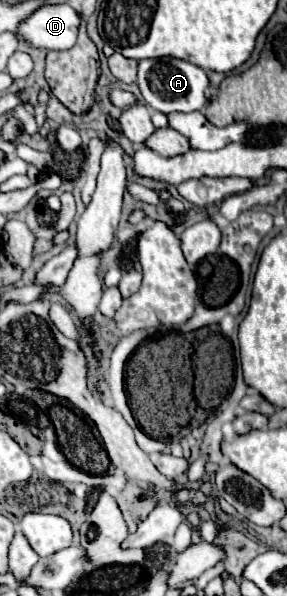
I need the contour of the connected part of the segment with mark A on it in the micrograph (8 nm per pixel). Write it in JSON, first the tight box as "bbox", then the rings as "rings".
{"bbox":[136,56,210,114],"rings":[[[164,56],[164,58],[146,58],[138,62],[138,80],[136,80],[142,98],[146,104],[154,110],[160,110],[162,114],[168,112],[192,112],[192,110],[202,110],[208,102],[206,94],[210,90],[210,82],[206,72],[180,58]]]}

